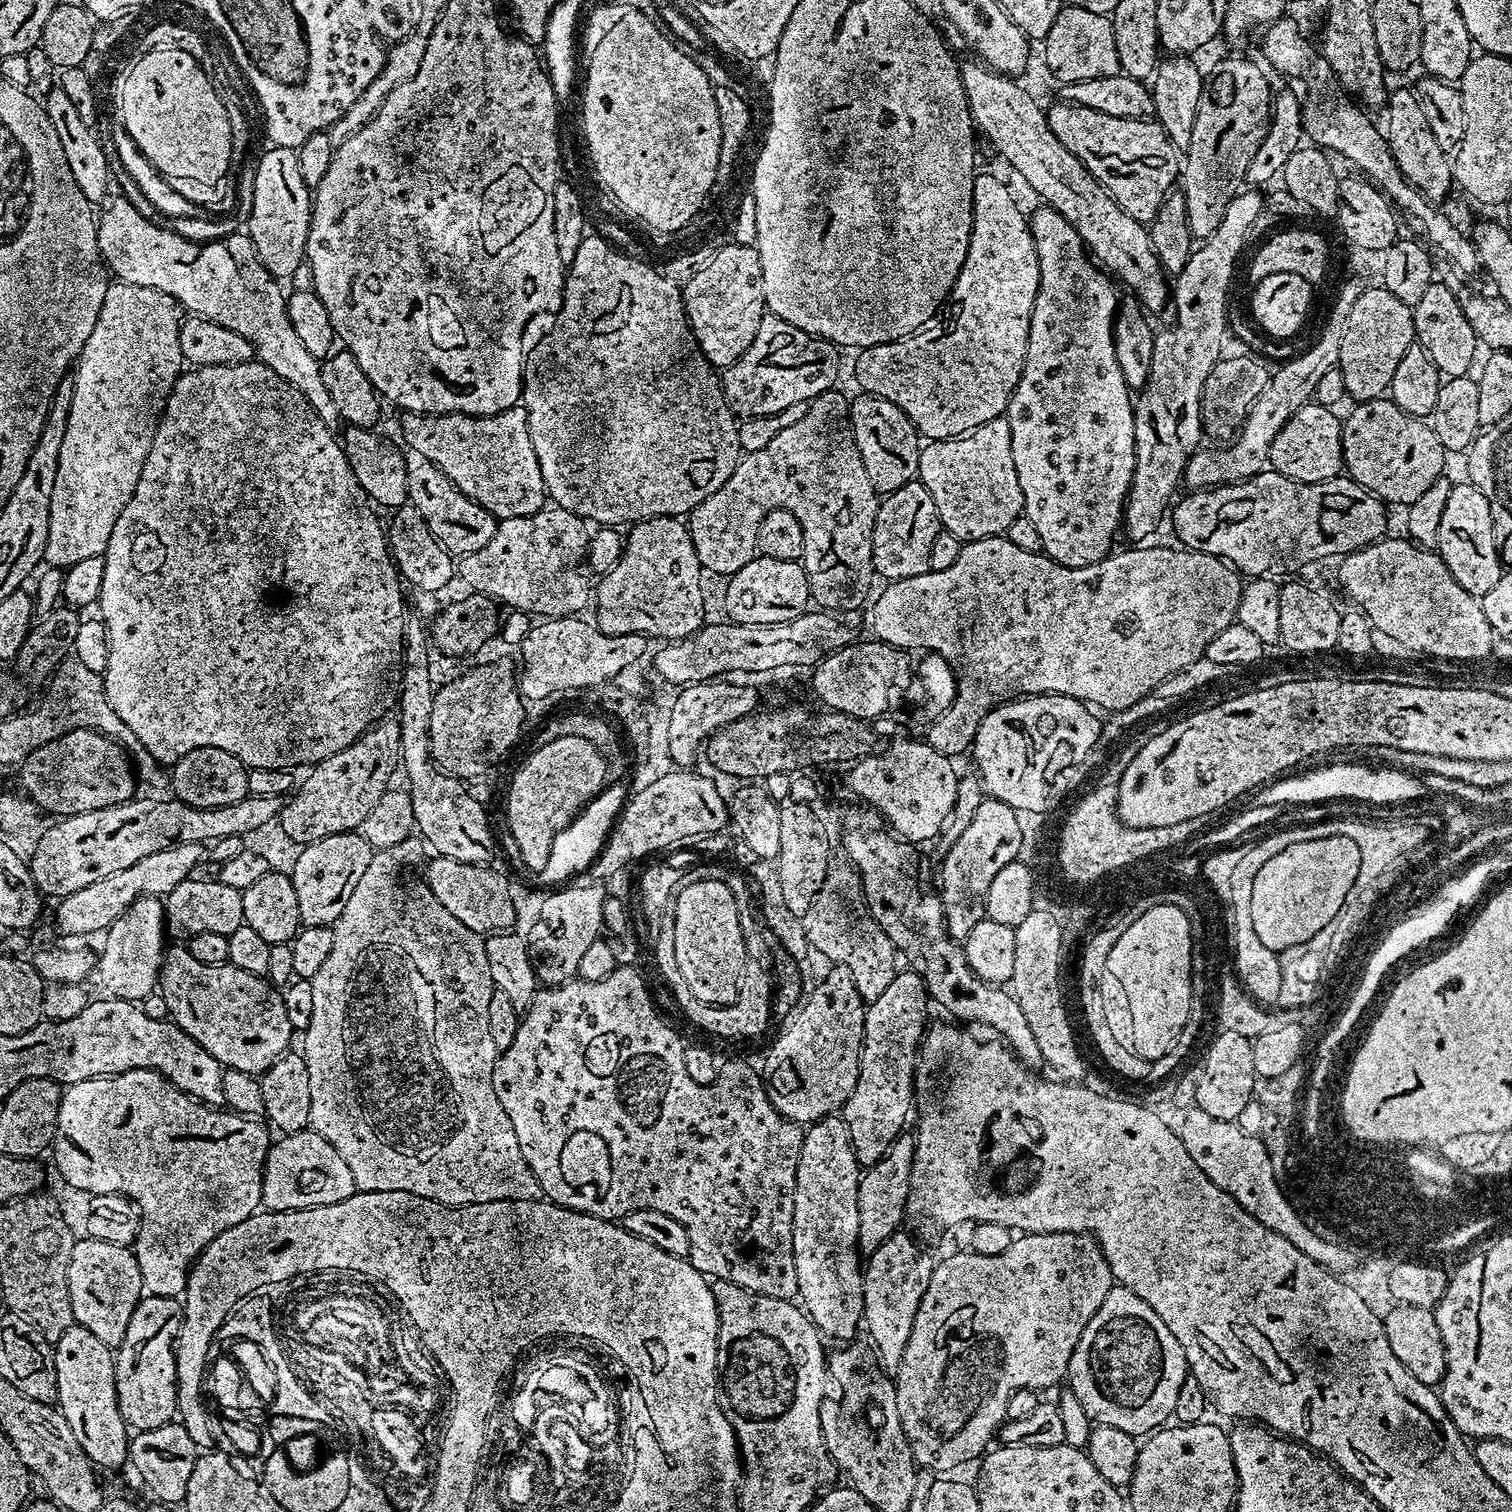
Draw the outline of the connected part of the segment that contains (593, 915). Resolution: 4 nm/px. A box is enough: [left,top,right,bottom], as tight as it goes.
[526,882,606,986]

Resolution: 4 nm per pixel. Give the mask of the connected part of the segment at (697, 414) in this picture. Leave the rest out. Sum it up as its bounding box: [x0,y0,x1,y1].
[522,235,742,526]

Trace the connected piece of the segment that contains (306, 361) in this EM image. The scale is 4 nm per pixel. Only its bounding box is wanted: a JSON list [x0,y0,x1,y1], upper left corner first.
[96,194,342,434]

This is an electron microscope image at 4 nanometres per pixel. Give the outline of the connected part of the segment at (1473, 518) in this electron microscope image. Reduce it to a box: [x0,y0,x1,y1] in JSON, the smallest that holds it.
[1435,482,1502,597]

